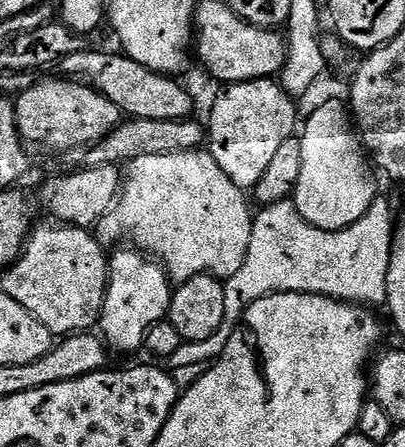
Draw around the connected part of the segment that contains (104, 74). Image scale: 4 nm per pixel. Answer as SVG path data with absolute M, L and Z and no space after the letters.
M90 48L75 52L75 56L67 56L59 63L60 73L92 86L94 90L107 96L111 104L119 107L122 115L129 118L183 120L194 113L193 98L177 83L176 77L156 74L154 70L143 68L143 64L125 57L124 53L96 54L95 50Z

